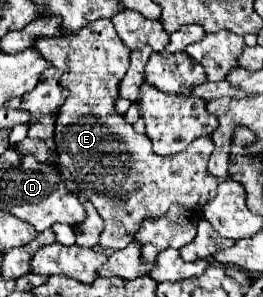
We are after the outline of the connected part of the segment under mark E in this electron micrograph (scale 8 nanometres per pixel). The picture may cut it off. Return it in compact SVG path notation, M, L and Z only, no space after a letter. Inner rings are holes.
M97 19L79 29L79 33L39 37L33 47L51 61L53 67L63 71L61 87L67 89L69 95L59 107L57 121L55 114L45 115L29 127L29 138L53 137L59 163L71 173L75 187L95 205L105 221L105 229L99 237L103 249L127 247L145 217L161 217L173 203L185 205L187 209L199 209L215 197L217 179L207 171L209 157L215 149L211 137L193 141L179 155L161 157L153 153L149 137L135 133L115 111L119 81L129 67L131 51L119 39L111 19ZM137 183L137 193L123 201L123 195L127 195Z

